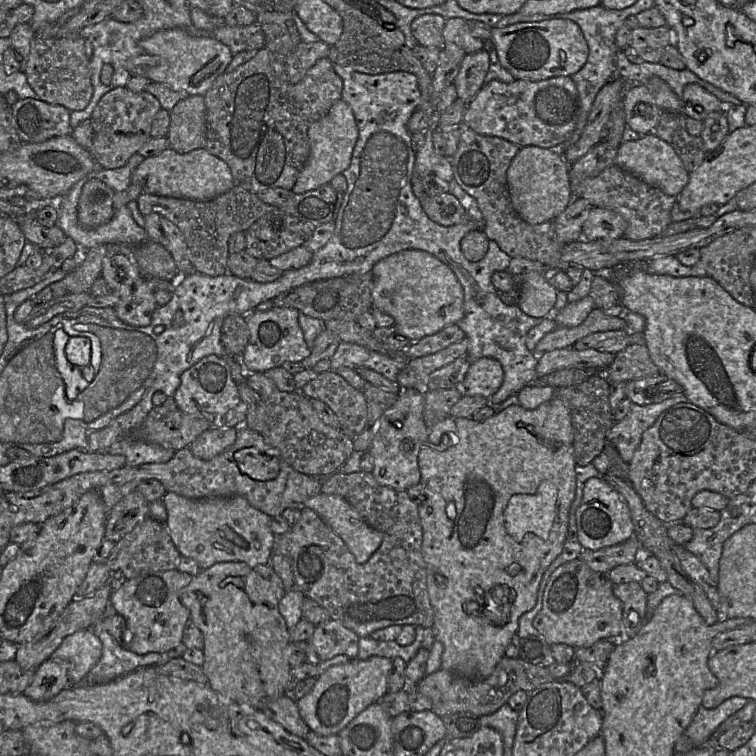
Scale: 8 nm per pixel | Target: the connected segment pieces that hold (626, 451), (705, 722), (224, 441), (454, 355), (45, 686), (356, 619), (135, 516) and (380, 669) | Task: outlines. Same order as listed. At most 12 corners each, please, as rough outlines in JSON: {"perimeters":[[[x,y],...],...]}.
{"perimeters":[[[682,393],[660,403],[632,402],[606,435],[625,463],[662,412],[686,401]],[[735,696],[713,709],[701,705],[684,733],[694,747],[711,739],[744,708]],[[210,428],[187,448],[211,460],[234,444],[237,428]],[[464,338],[437,353],[409,360],[402,389],[427,393],[430,374],[467,353]],[[49,658],[23,695],[45,702],[69,686],[68,664]],[[371,473],[343,497],[383,534],[364,564],[316,512],[275,536],[297,587],[360,638],[432,628],[419,505]],[[136,491],[108,514],[105,539],[114,543],[148,517]],[[393,660],[327,669],[297,707],[311,731],[337,735],[388,693]]]}

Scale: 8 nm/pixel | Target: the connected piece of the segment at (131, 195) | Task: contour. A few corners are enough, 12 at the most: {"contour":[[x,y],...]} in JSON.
{"contour":[[99,179],[87,181],[78,203],[86,230],[108,223],[136,201],[131,184],[116,192]]}

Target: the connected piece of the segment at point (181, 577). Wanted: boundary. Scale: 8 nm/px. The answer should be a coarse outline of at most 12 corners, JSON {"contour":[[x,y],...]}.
{"contour":[[177,570],[122,580],[110,610],[138,655],[179,647],[190,621]]}

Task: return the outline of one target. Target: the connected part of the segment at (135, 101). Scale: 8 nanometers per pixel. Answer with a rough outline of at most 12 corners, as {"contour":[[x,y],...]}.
{"contour":[[146,91],[106,93],[90,117],[99,167],[124,166],[161,109]]}

